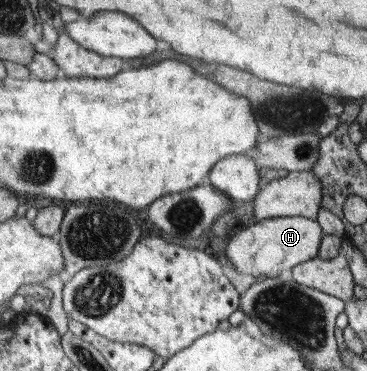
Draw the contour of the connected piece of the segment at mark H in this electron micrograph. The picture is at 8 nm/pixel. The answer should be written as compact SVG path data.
M301 216L257 220L250 226L241 227L226 242L224 255L242 275L250 273L254 277L266 275L268 278L286 276L294 266L317 257L322 233L317 220Z

